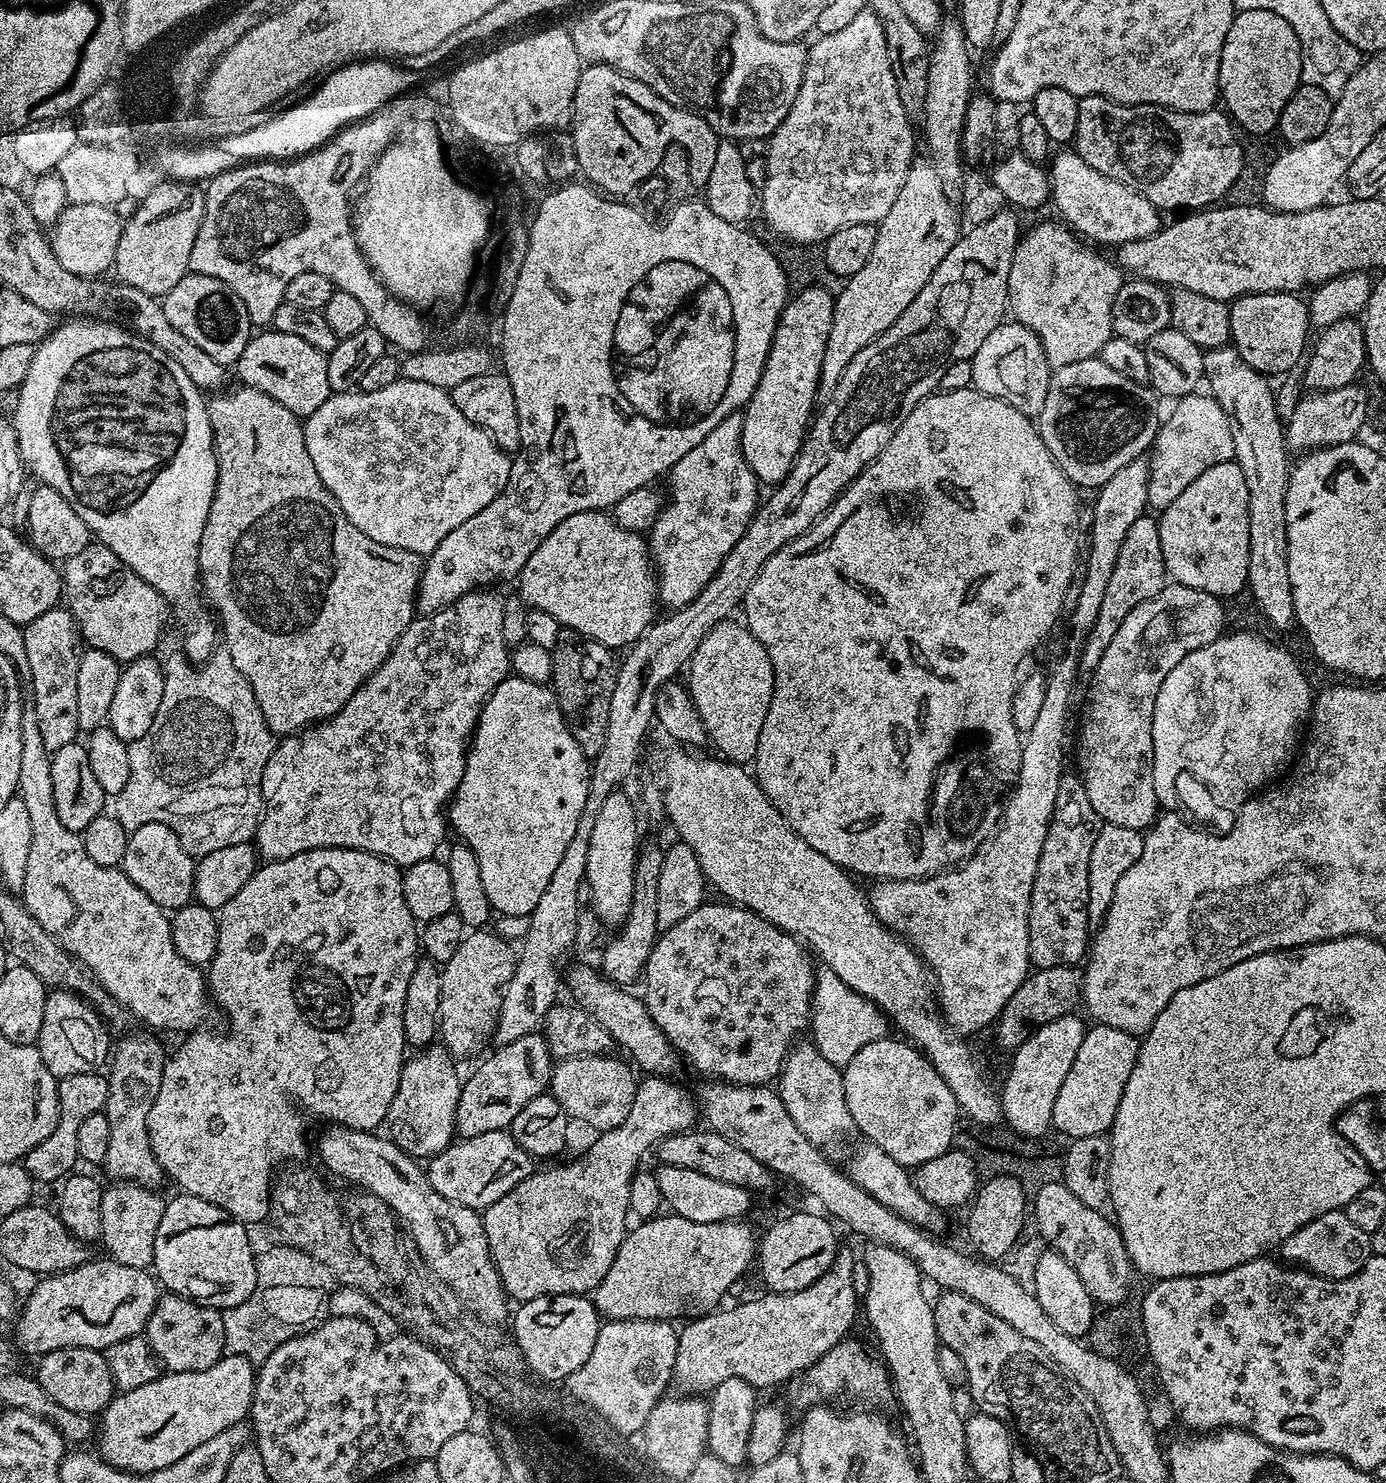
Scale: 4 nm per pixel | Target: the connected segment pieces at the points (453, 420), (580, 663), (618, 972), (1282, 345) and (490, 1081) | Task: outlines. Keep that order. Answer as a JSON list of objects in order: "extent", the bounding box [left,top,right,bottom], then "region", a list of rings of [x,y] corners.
[{"extent":[303,378,513,558],"region":[[[401,378],[390,382],[390,386],[382,386],[382,390],[337,392],[329,396],[326,402],[322,402],[322,406],[314,410],[314,414],[307,416],[303,425],[306,450],[310,450],[310,458],[314,458],[314,470],[318,470],[318,478],[322,478],[326,490],[334,494],[346,518],[350,518],[350,522],[358,526],[358,530],[362,530],[366,538],[374,538],[374,542],[382,542],[386,546],[398,546],[402,550],[410,550],[422,558],[430,555],[438,546],[438,542],[442,542],[442,538],[450,534],[450,530],[455,530],[457,526],[462,526],[462,522],[474,518],[478,510],[486,510],[486,506],[490,506],[490,502],[494,502],[498,494],[502,494],[510,478],[513,457],[501,450],[494,442],[494,438],[490,438],[490,434],[482,430],[482,426],[474,426],[474,422],[470,422],[470,418],[466,418],[466,414],[462,414],[462,410],[454,406],[451,395],[445,389],[429,386],[426,382],[410,382]]]},{"extent":[550,627,619,758],"region":[[[563,627],[558,641],[551,649],[552,678],[550,681],[560,712],[567,722],[572,737],[585,756],[595,758],[605,745],[606,725],[609,721],[611,695],[617,682],[619,665],[615,653],[604,644],[572,628]]]},{"extent":[602,843,665,986],"region":[[[645,843],[636,855],[634,870],[634,898],[630,902],[630,914],[619,927],[620,936],[616,936],[604,948],[604,965],[602,971],[613,984],[632,986],[641,979],[650,950],[656,944],[661,931],[658,926],[658,874],[662,874],[662,862],[665,849],[656,844]]]},{"extent":[1231,292,1310,372],"region":[[[1250,292],[1231,301],[1231,347],[1238,349],[1245,362],[1256,372],[1288,372],[1305,359],[1310,344],[1310,317],[1307,303],[1300,298],[1291,292]]]},{"extent":[456,1031,554,1138],"region":[[[539,1031],[526,1034],[526,1038],[517,1038],[515,1042],[499,1045],[472,1073],[467,1073],[466,1079],[460,1085],[458,1110],[456,1111],[456,1136],[474,1138],[478,1134],[490,1134],[511,1129],[514,1118],[522,1114],[522,1106],[535,1096],[541,1095],[549,1087],[554,1067],[554,1057],[551,1048]]]}]

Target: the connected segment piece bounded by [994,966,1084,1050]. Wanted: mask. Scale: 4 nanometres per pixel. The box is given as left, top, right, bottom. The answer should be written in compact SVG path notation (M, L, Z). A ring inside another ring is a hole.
M1054 966L1053 968L1035 969L1018 990L1014 990L1014 998L1006 1002L1000 1019L994 1025L996 1040L1004 1048L1015 1050L1020 1047L1032 1033L1037 1032L1046 1022L1054 1022L1054 1018L1071 1016L1082 1004L1084 994L1084 977L1076 966Z

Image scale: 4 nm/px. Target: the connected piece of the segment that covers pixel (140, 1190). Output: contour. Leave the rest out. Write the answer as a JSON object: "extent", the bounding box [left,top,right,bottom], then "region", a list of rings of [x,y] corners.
{"extent":[100,1182,165,1270],"region":[[[112,1182],[107,1185],[102,1194],[102,1230],[100,1240],[111,1259],[122,1262],[122,1266],[134,1266],[145,1270],[152,1268],[154,1258],[154,1234],[158,1234],[158,1222],[162,1222],[165,1197],[160,1197],[159,1191],[143,1188],[141,1184],[127,1182]]]}

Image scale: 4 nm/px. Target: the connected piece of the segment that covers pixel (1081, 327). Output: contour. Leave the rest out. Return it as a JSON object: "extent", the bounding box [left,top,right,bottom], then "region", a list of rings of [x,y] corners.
{"extent":[1008,219,1126,369],"region":[[[1055,219],[1044,220],[1041,224],[1036,224],[1032,229],[1025,231],[1020,237],[1019,244],[1016,245],[1012,261],[1010,262],[1010,278],[1008,279],[1008,308],[1014,315],[1015,323],[1025,324],[1030,330],[1034,330],[1034,334],[1042,342],[1044,353],[1048,359],[1049,365],[1053,369],[1062,366],[1070,366],[1070,362],[1082,362],[1083,360],[1091,360],[1099,357],[1102,346],[1106,346],[1106,342],[1112,336],[1112,307],[1114,306],[1114,298],[1118,294],[1118,290],[1125,282],[1126,276],[1115,259],[1103,256],[1103,251],[1097,250],[1091,243],[1085,242],[1077,233],[1073,232],[1067,224],[1057,222]]]}

